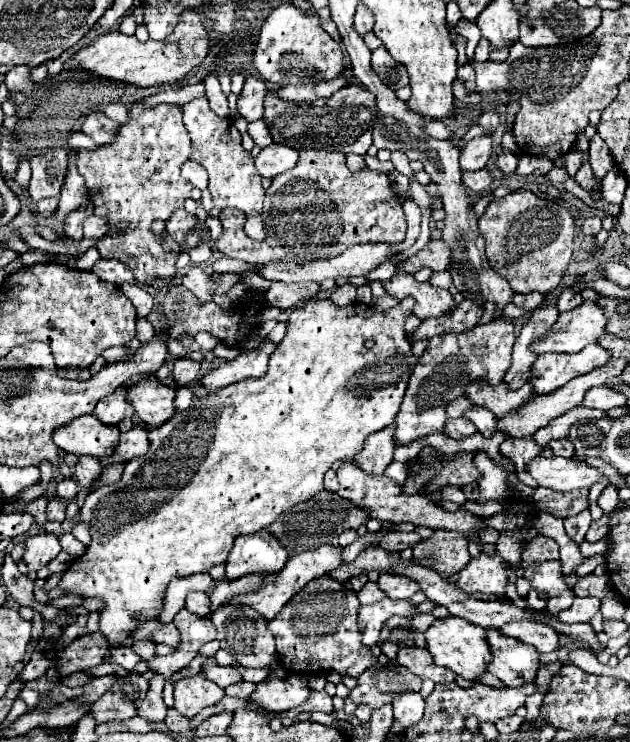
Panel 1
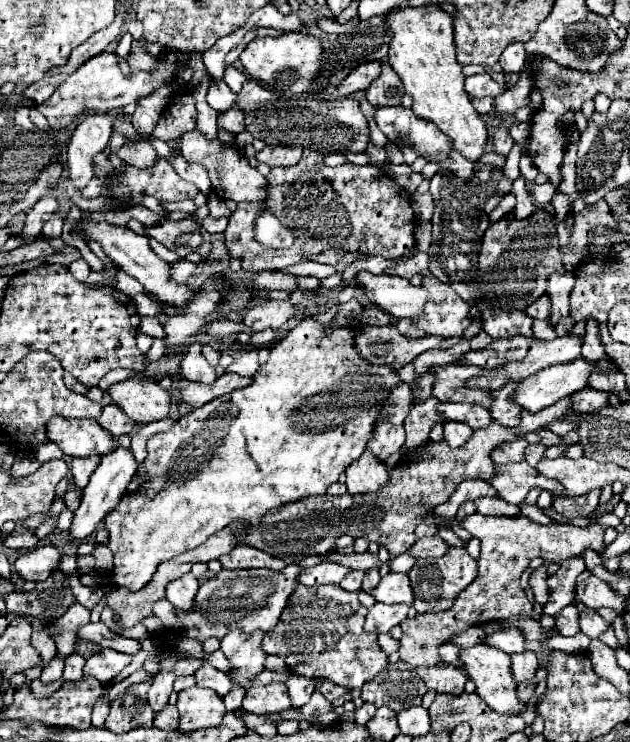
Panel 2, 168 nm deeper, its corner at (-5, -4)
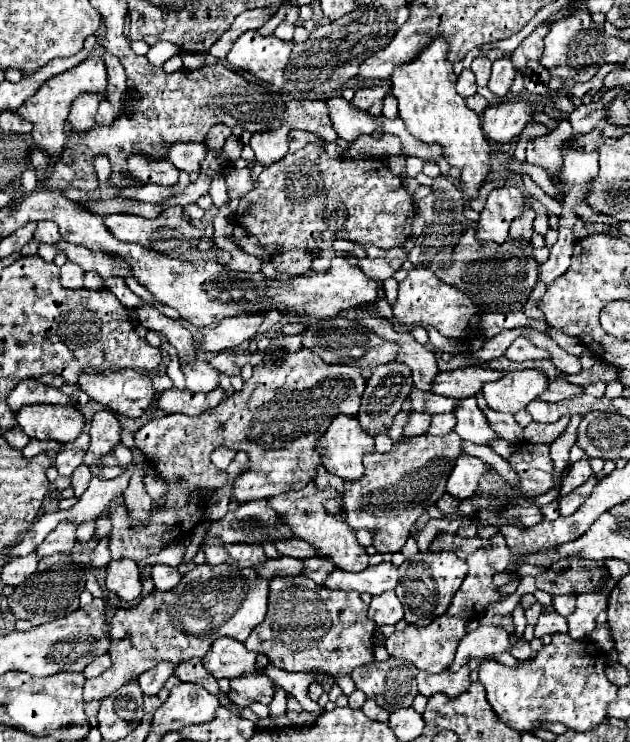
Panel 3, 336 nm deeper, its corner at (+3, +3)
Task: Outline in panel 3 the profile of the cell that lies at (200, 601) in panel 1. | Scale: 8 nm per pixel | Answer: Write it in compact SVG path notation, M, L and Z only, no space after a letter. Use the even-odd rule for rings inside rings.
M157 564L151 570L151 578L153 578L153 584L157 590L169 590L169 588L177 586L177 580L181 580L181 574L173 566Z

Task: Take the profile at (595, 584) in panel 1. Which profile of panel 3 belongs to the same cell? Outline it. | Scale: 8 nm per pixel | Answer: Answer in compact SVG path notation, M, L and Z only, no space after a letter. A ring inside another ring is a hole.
M601 592L577 596L575 612L567 616L569 636L587 638L591 634L591 630L595 628L595 620L597 620L599 612L605 608L607 608L607 596Z

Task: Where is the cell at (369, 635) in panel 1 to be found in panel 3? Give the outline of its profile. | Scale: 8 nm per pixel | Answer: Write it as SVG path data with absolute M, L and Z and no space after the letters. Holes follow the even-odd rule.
M395 590L383 592L379 596L373 596L373 600L369 604L369 618L377 626L397 624L403 618L403 606L401 606Z

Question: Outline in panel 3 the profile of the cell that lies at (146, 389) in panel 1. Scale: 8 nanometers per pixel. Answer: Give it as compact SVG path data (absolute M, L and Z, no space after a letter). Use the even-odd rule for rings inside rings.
M125 368L125 370L119 370L119 372L101 370L97 374L81 372L79 390L85 392L91 400L95 400L95 402L107 406L109 410L113 410L115 414L121 414L121 416L127 416L127 418L139 418L149 408L149 404L151 404L151 400L155 396L151 378L147 374L131 370L131 368Z

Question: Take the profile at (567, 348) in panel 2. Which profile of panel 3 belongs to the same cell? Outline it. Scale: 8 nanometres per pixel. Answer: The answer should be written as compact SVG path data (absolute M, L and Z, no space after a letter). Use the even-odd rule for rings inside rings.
M479 366L447 370L447 372L439 372L435 376L435 380L431 384L431 392L459 400L459 398L475 396L481 390L481 384L495 382L501 376L505 376L505 372L497 372L497 370L489 370L489 368L485 370Z

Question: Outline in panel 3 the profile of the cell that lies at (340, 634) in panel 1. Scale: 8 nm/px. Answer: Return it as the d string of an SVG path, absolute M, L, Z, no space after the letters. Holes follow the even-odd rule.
M273 578L269 582L269 608L265 620L253 628L249 638L245 640L245 648L251 652L261 652L269 658L275 668L287 672L325 672L331 676L347 676L357 666L365 666L373 662L373 620L367 618L367 604L359 598L359 592L345 590L329 590L319 584L293 584L287 578Z

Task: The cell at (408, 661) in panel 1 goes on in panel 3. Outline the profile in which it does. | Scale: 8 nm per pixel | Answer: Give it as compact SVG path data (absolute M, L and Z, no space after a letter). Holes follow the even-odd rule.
M463 666L459 672L439 672L439 674L429 674L429 672L419 672L417 674L417 686L419 694L425 698L431 698L433 694L445 694L449 698L457 698L461 692L465 692L471 686L469 678L469 666Z

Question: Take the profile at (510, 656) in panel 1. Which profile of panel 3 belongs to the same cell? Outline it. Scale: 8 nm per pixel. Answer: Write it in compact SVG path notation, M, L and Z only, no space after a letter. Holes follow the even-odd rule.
M517 640L513 646L511 646L511 654L519 660L519 662L525 662L531 658L531 646L527 640Z

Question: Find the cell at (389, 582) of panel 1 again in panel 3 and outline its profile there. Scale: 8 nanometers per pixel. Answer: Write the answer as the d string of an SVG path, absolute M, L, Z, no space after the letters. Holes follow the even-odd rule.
M383 562L379 566L367 566L359 574L341 572L335 570L323 586L333 590L357 590L357 592L369 592L371 596L393 590L397 586L397 568L391 562Z

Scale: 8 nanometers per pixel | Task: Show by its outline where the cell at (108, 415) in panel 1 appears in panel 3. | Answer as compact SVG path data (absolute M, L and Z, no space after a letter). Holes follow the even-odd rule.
M99 410L93 416L91 430L89 430L91 442L89 442L89 450L85 452L85 460L83 460L83 464L91 468L93 476L99 476L101 472L101 466L103 466L101 458L105 454L111 454L113 448L119 444L119 430L121 426L113 412Z

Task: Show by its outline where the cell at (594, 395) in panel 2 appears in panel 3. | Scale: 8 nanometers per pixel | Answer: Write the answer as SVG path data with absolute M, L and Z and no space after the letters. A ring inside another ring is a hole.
M551 380L547 390L539 396L539 400L545 402L557 402L557 400L565 400L565 396L581 396L583 388L569 384L567 380Z

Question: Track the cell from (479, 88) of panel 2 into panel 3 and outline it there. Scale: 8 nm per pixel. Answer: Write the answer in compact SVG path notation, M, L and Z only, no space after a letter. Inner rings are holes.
M463 70L459 80L457 80L457 92L459 96L467 98L467 96L473 96L477 92L477 84L475 84L475 74L471 70Z

